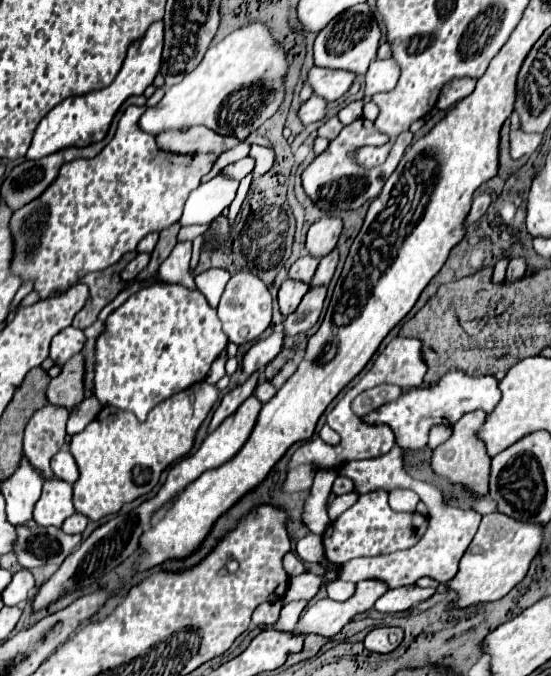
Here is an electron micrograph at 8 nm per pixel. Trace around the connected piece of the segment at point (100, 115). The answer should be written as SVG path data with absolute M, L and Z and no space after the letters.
M163 21L153 22L149 26L149 30L145 32L145 36L141 40L137 40L135 44L131 44L127 58L119 70L119 74L115 76L115 80L103 88L103 90L95 90L87 96L73 96L67 98L63 104L59 104L55 110L51 110L37 126L31 146L25 154L25 160L39 160L45 158L53 152L59 152L63 148L69 146L89 146L95 142L101 142L111 126L111 120L115 116L115 112L121 108L121 104L129 98L129 96L139 96L145 92L147 86L153 84L155 76L159 74L161 68L162 51L164 46L164 24Z

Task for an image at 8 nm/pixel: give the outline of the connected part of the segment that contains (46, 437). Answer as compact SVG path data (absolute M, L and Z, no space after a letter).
M47 404L33 414L25 428L23 456L31 460L33 468L39 468L39 472L43 472L43 480L53 478L49 462L51 456L55 456L65 444L67 420L69 414L65 408Z

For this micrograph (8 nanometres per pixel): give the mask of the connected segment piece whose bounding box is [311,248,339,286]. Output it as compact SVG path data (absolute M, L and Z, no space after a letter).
M335 248L333 252L329 252L327 256L323 256L323 258L321 258L319 268L317 268L317 272L315 272L315 276L313 276L311 284L313 284L313 286L329 284L329 282L331 282L331 278L333 278L333 274L335 274L337 262L339 262L339 252L337 252L337 248Z

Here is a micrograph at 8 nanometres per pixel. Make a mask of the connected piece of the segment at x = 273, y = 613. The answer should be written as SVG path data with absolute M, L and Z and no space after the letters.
M275 601L273 604L261 604L257 606L257 610L253 612L253 624L265 624L265 626L273 626L279 620L279 605L281 601Z

